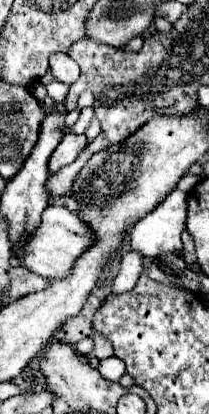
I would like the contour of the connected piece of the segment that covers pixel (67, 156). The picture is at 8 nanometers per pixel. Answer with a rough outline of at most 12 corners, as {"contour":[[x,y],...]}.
{"contour":[[67,133],[49,159],[49,173],[73,163],[87,145],[85,135]]}

